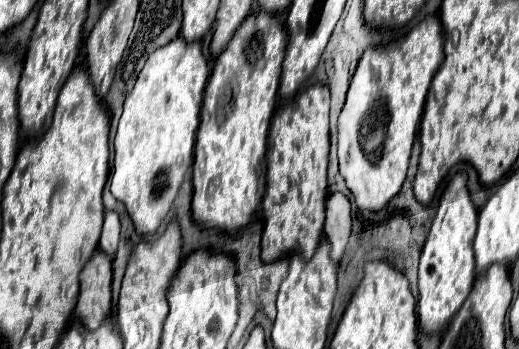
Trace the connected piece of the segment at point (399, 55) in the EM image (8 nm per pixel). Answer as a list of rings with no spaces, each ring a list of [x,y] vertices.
[[[427,16],[405,38],[391,42],[387,46],[367,48],[363,52],[347,92],[345,108],[341,110],[339,124],[337,124],[339,172],[345,178],[347,188],[355,196],[355,204],[359,210],[377,212],[399,192],[407,174],[411,146],[423,114],[423,104],[429,92],[429,84],[435,72],[439,70],[439,66],[443,64],[443,44],[445,44],[445,36],[443,36],[439,18]]]

